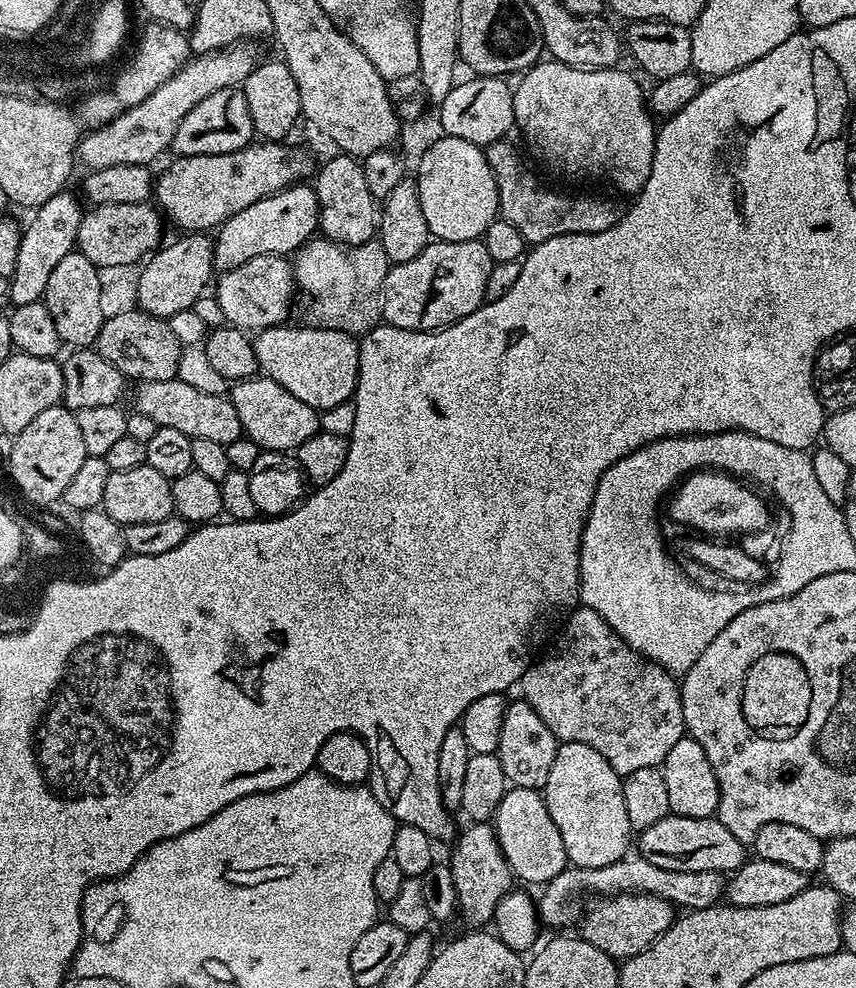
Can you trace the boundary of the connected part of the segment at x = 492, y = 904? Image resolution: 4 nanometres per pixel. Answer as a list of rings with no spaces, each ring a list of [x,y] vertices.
[[[472,822],[467,826],[469,828],[465,832],[463,829],[451,845],[450,867],[454,878],[458,916],[468,926],[484,926],[487,925],[484,924],[487,920],[489,923],[495,917],[500,899],[513,889],[514,877],[502,854],[495,827],[488,822]]]

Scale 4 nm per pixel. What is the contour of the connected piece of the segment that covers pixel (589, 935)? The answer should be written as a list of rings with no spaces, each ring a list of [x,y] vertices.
[[[645,892],[604,894],[599,898],[601,900],[594,901],[585,912],[583,909],[578,935],[580,939],[590,942],[590,946],[598,946],[598,950],[617,962],[626,961],[631,956],[642,954],[642,950],[651,948],[652,943],[668,931],[678,916],[677,909],[670,901]]]

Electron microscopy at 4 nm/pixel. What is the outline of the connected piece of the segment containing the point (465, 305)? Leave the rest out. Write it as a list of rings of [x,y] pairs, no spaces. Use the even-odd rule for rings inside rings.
[[[433,239],[418,258],[389,267],[380,301],[383,323],[411,332],[434,332],[466,318],[466,314],[485,303],[486,278],[490,278],[493,263],[483,239],[466,242]]]

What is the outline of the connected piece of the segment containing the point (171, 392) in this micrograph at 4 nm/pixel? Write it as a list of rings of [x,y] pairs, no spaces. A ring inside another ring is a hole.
[[[145,380],[137,383],[135,411],[154,418],[157,428],[173,428],[182,434],[198,438],[210,438],[213,442],[229,444],[241,439],[238,410],[231,399],[206,394],[194,386],[186,386],[181,380]]]

